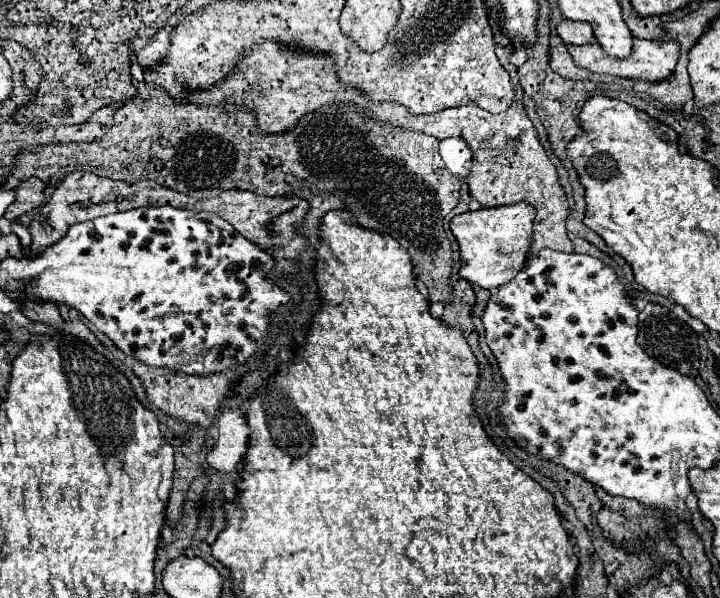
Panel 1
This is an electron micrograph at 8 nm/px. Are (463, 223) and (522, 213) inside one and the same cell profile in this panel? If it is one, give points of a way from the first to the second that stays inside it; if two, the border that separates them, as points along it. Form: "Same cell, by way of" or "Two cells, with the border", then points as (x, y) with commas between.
Same cell, by way of (490, 233), (503, 233)

